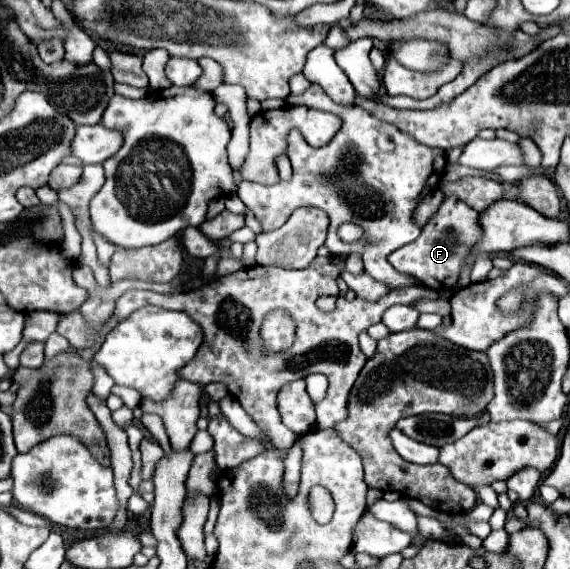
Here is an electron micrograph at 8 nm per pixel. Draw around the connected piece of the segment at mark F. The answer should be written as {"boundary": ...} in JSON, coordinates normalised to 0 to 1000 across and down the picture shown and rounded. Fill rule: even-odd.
{"boundary":[[[779,348],[775,362],[768,366],[768,376],[740,401],[740,411],[723,429],[712,429],[702,439],[695,439],[684,450],[684,464],[695,475],[726,485],[737,499],[758,510],[793,506],[807,482],[807,467],[821,450],[821,439],[828,439],[828,425],[842,418],[842,397],[835,397],[835,383],[839,373],[811,351]]]}

